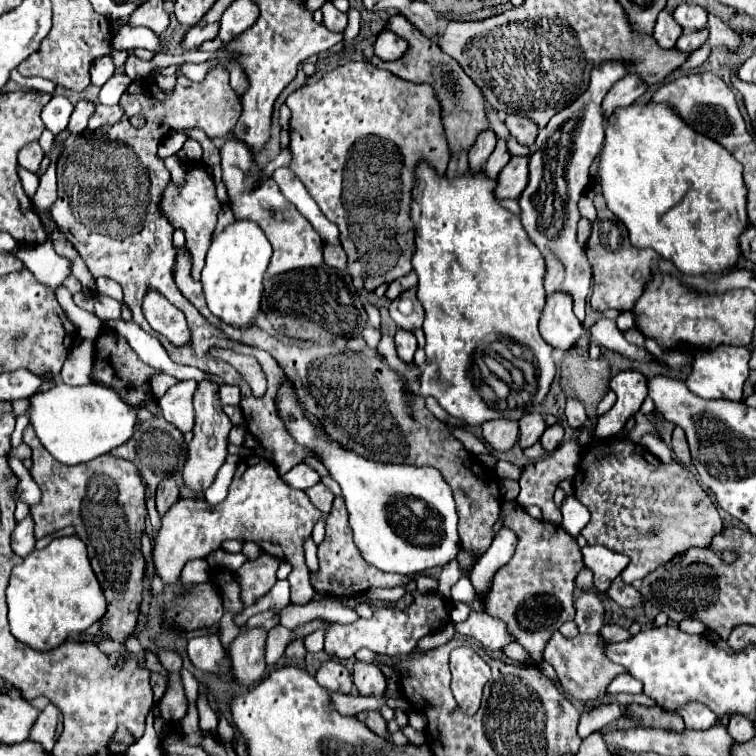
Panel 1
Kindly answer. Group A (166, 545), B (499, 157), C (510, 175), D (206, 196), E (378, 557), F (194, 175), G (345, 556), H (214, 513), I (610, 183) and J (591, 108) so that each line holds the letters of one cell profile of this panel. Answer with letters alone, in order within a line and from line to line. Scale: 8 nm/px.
A H
B
C
D F
E
G
I
J

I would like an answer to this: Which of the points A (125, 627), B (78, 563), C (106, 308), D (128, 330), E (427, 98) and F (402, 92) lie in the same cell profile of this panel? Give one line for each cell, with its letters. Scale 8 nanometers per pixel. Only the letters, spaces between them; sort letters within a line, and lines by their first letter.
A
B
C
D
E F

